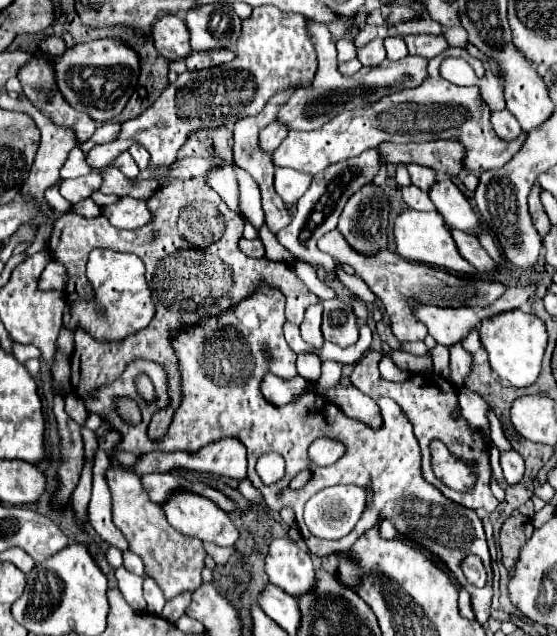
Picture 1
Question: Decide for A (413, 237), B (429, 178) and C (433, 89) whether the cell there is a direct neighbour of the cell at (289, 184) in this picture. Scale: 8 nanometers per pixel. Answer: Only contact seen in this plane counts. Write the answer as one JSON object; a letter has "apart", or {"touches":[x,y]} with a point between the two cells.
{"A":"apart","B":"apart","C":{"touches":[295,169]}}

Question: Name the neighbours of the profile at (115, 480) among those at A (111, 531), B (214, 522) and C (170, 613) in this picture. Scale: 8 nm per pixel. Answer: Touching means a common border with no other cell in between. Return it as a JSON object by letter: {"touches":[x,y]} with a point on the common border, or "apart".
{"A":{"touches":[111,508]},"B":{"touches":[178,529]},"C":{"touches":[178,595]}}

